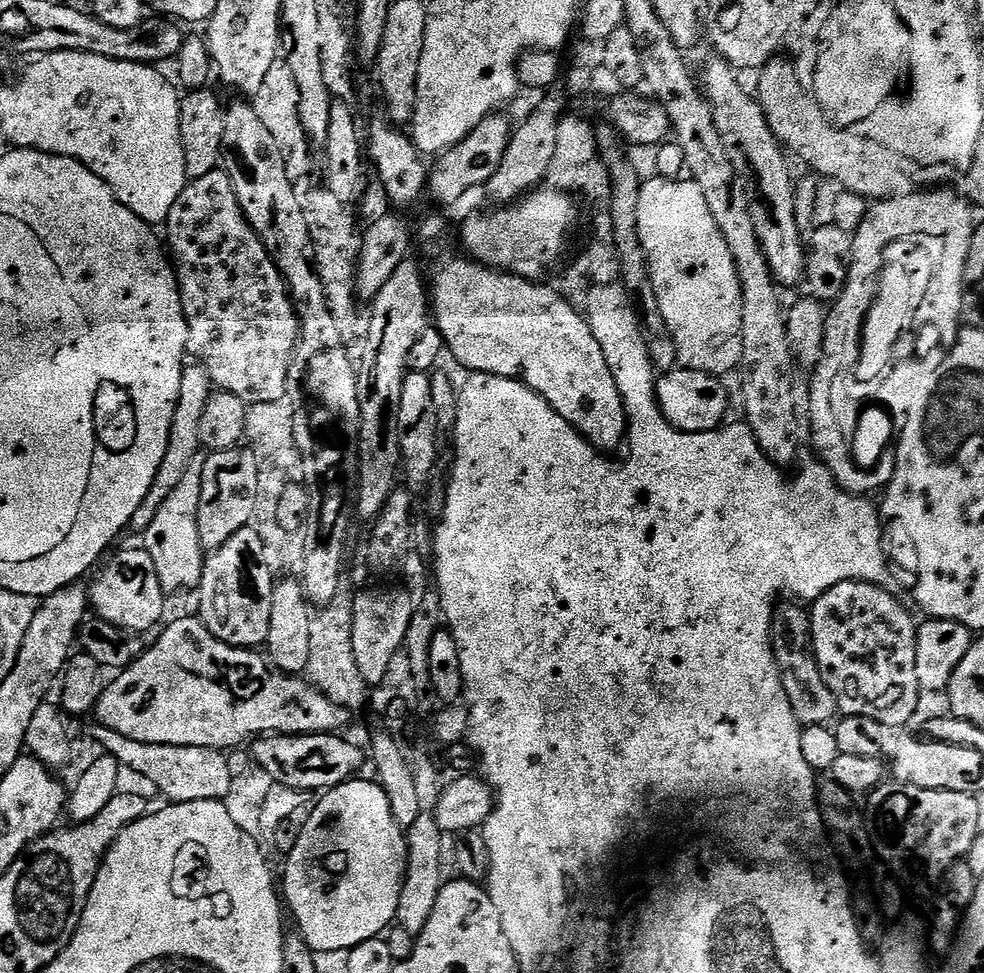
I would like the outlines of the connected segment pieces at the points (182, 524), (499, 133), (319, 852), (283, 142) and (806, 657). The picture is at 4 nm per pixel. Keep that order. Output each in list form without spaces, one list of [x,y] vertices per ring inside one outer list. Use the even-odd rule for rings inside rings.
[[[193,466],[186,478],[178,482],[178,487],[162,502],[162,510],[154,516],[148,528],[143,529],[142,546],[154,558],[154,566],[162,582],[165,593],[180,592],[183,588],[195,589],[204,573],[206,553],[198,538],[198,506],[202,498],[202,472]]]
[[[493,114],[478,122],[476,129],[466,139],[447,152],[439,153],[436,172],[434,168],[428,178],[426,192],[429,197],[432,195],[440,204],[456,204],[471,188],[479,184],[487,185],[491,181],[514,135],[514,124],[500,115],[504,114]]]
[[[360,779],[345,780],[325,791],[316,809],[307,813],[297,845],[286,853],[282,896],[290,916],[292,911],[296,919],[298,933],[313,950],[350,950],[387,933],[396,919],[404,869],[408,867],[406,832],[394,818],[384,787],[375,779]]]
[[[279,58],[269,73],[267,73],[260,90],[253,95],[252,103],[255,106],[255,113],[266,125],[266,130],[274,135],[278,144],[279,153],[282,154],[283,164],[286,166],[286,176],[290,179],[295,192],[308,192],[313,187],[312,180],[312,158],[310,150],[312,144],[305,133],[301,122],[300,106],[301,95],[298,92],[298,84],[294,79],[294,72],[291,70],[287,59]]]
[[[781,603],[774,616],[774,651],[780,671],[785,675],[784,689],[801,725],[827,725],[837,719],[838,707],[836,698],[830,686],[826,686],[826,678],[822,678],[822,670],[816,661],[816,649],[812,646],[812,618],[805,609],[803,612],[799,608],[799,603],[788,603],[792,604]]]

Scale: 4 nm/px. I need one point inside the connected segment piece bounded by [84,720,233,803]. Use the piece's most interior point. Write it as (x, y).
(181, 773)

